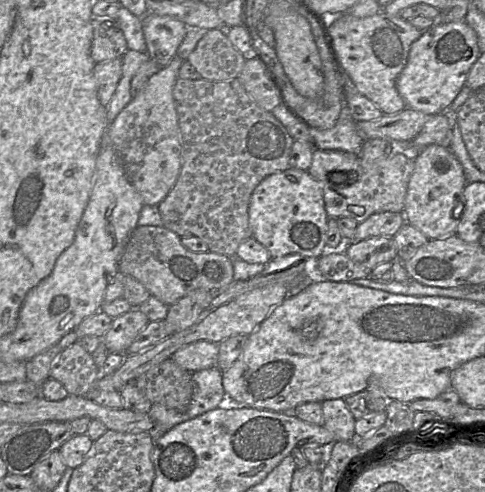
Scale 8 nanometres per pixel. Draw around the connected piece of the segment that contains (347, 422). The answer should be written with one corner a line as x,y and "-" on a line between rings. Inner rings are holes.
330,399
321,403
324,427
329,430
335,441
355,442
355,418
344,399

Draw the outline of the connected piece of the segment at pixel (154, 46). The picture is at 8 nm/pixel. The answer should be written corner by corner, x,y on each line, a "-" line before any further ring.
147,13
141,19
146,53
161,67
167,66
176,55
189,27
179,20
154,13

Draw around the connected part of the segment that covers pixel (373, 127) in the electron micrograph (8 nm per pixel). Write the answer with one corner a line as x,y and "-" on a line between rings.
405,108
396,114
383,114
370,121
356,122
356,129
363,140
383,138
394,141
411,141
433,115

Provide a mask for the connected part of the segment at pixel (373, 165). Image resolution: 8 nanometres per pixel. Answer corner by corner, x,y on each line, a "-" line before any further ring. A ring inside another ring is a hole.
318,150
312,154
309,175
322,187
325,211
329,218
351,218
361,223
370,215
380,212
403,212
408,183
414,169
414,160
402,153
387,159
364,160
359,155
340,150
-
348,206
364,208
364,213
356,216
348,211

